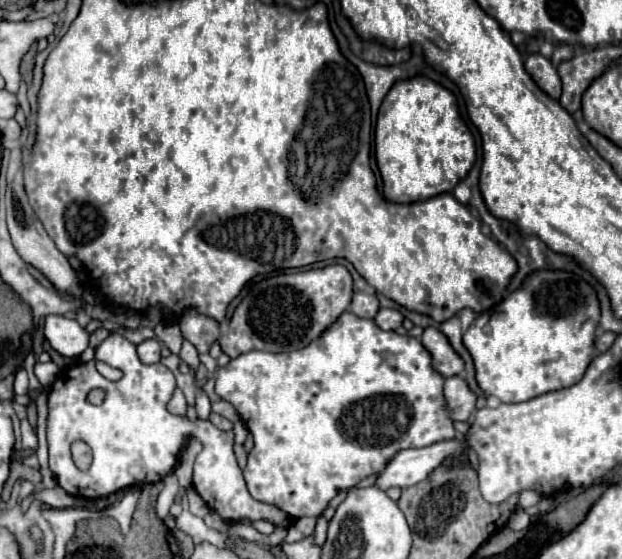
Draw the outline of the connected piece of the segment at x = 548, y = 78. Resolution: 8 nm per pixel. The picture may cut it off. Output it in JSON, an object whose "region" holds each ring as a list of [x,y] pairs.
{"region":[[[532,53],[532,55],[528,55],[528,59],[526,59],[524,65],[526,65],[526,71],[530,73],[530,77],[534,79],[534,83],[546,95],[550,95],[552,99],[558,99],[560,97],[562,83],[560,83],[558,71],[556,71],[556,67],[552,65],[550,59],[542,57],[540,53]]]}

